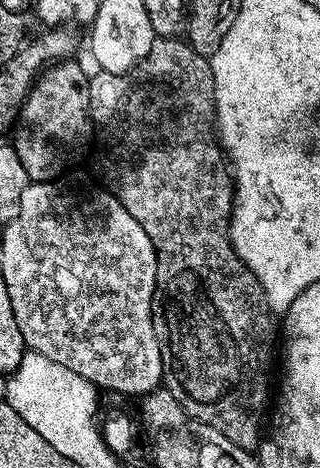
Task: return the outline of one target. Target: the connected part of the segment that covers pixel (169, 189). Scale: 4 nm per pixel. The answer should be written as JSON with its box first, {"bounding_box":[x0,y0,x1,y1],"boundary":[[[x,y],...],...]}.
{"bounding_box":[89,38,279,452],"boundary":[[[154,38],[151,49],[147,53],[147,57],[143,57],[136,63],[130,71],[125,71],[121,75],[119,73],[111,73],[110,71],[98,70],[89,81],[89,118],[92,126],[95,128],[95,143],[101,146],[101,175],[105,178],[104,186],[112,191],[113,196],[123,205],[123,209],[127,209],[127,213],[131,213],[131,217],[135,217],[135,221],[139,221],[139,225],[143,225],[143,233],[147,233],[147,237],[151,237],[151,245],[157,254],[157,280],[155,281],[155,293],[153,294],[153,324],[155,325],[155,337],[159,341],[159,353],[163,361],[163,380],[164,390],[171,393],[171,397],[175,397],[175,401],[179,401],[181,408],[186,411],[191,419],[197,419],[201,423],[211,425],[211,429],[219,429],[219,433],[223,433],[223,437],[227,437],[227,441],[231,441],[235,445],[239,445],[243,450],[252,452],[254,448],[260,444],[263,438],[263,430],[261,431],[261,418],[265,415],[265,402],[269,399],[269,370],[273,367],[273,342],[276,341],[277,335],[279,339],[279,327],[273,324],[275,319],[274,312],[269,309],[269,302],[265,300],[263,289],[259,285],[259,281],[255,277],[255,273],[251,273],[251,269],[247,269],[247,265],[240,257],[233,252],[232,245],[229,244],[229,228],[227,221],[233,212],[233,181],[230,172],[227,170],[227,160],[224,151],[219,146],[217,132],[217,110],[215,109],[215,81],[213,74],[209,68],[209,59],[199,54],[192,45],[184,38],[180,39],[162,39]]]}

